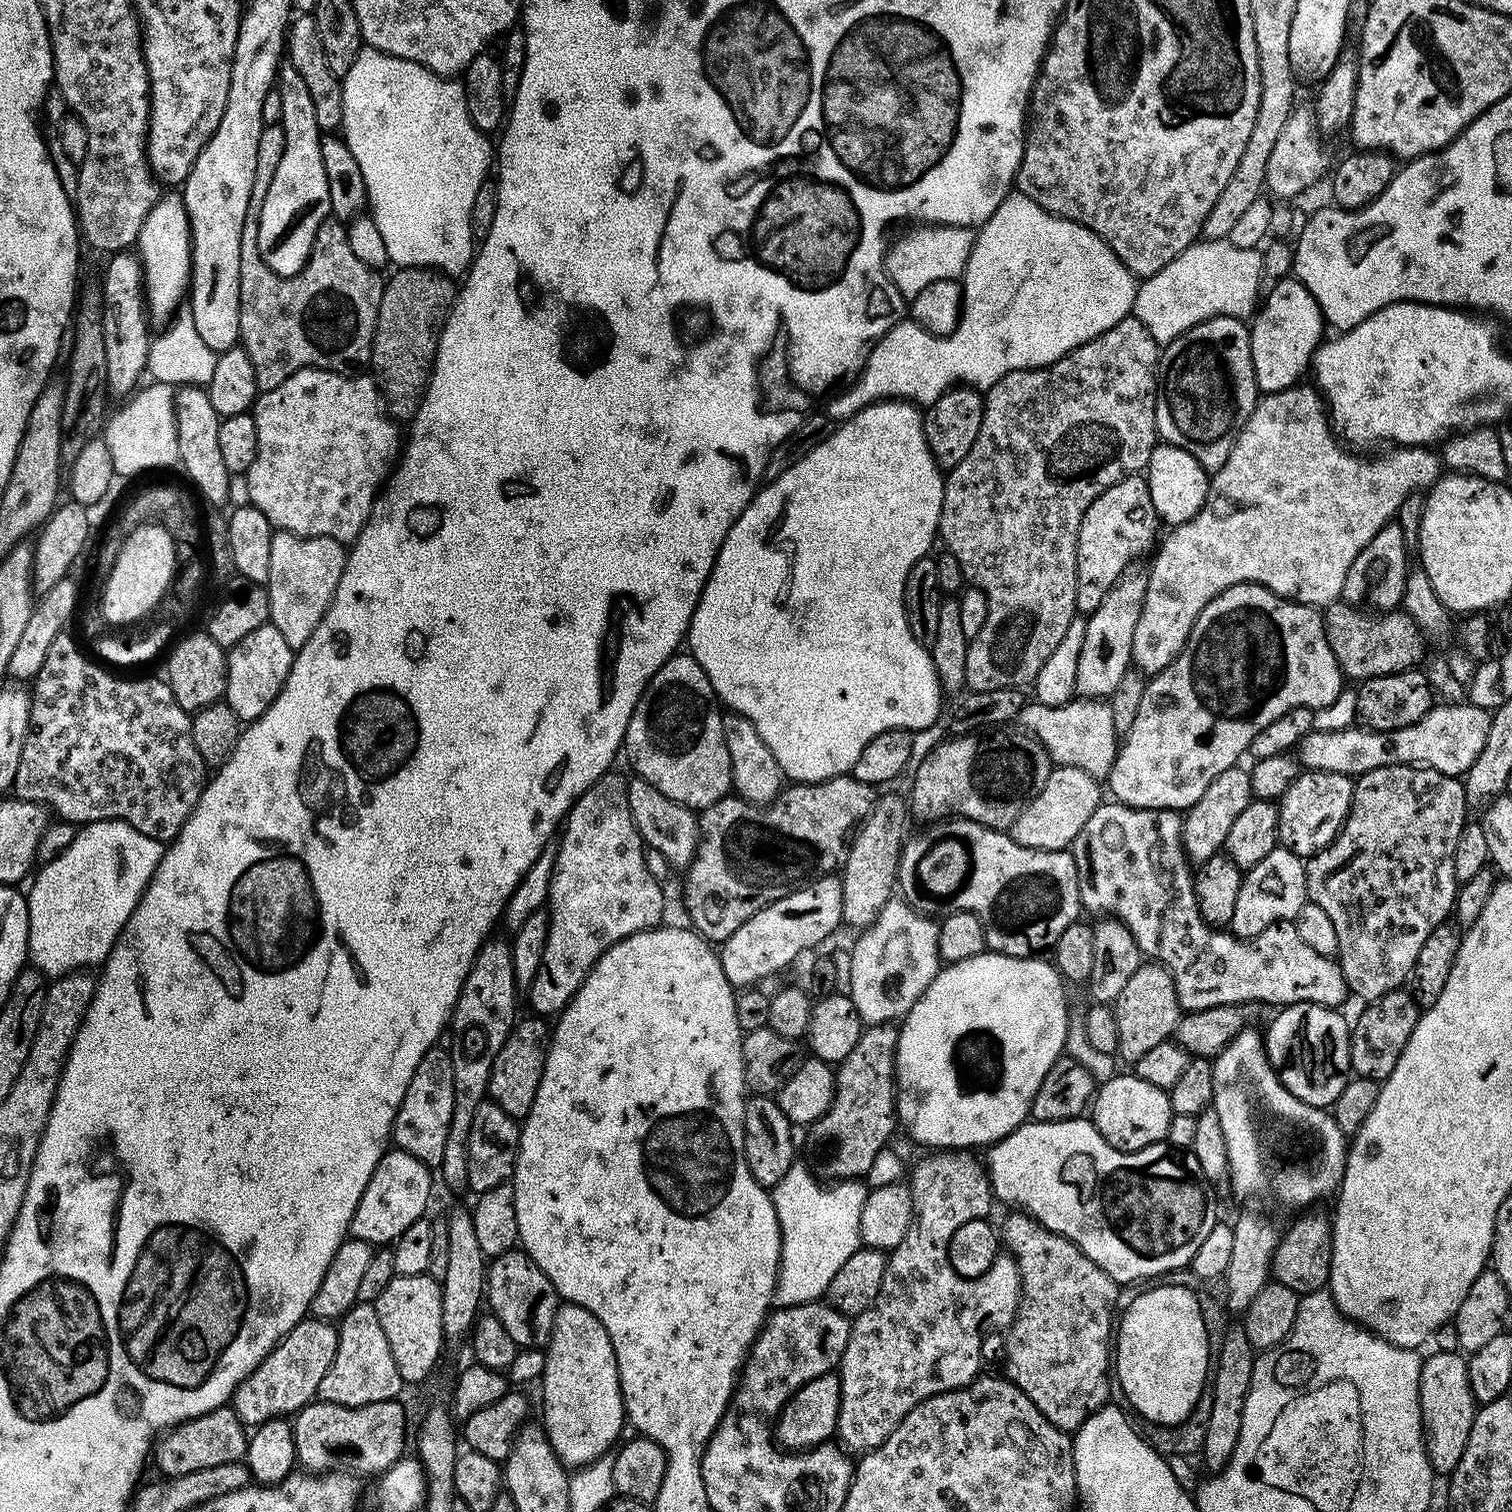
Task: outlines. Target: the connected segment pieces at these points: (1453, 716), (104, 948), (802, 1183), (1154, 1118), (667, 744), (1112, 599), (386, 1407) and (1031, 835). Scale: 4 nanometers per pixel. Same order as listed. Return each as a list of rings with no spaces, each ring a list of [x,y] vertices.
[[[1440,702],[1412,725],[1391,732],[1371,731],[1364,726],[1329,732],[1313,730],[1300,740],[1298,760],[1305,769],[1314,772],[1337,772],[1353,778],[1395,764],[1415,764],[1442,774],[1463,777],[1468,768],[1474,766],[1478,754],[1482,754],[1491,721],[1487,708],[1479,708],[1470,702]]]
[[[99,820],[83,825],[77,831],[74,842],[70,842],[62,854],[39,869],[41,872],[37,874],[32,889],[27,889],[28,954],[31,967],[44,973],[45,977],[59,978],[70,972],[87,969],[87,964],[103,965],[130,914],[134,914],[158,862],[164,857],[164,849],[165,845],[161,841],[142,834],[125,820]]]
[[[792,1163],[790,1170],[786,1170],[780,1181],[770,1188],[772,1205],[780,1227],[780,1273],[776,1276],[774,1300],[781,1308],[819,1301],[827,1293],[830,1282],[834,1282],[834,1274],[838,1274],[838,1270],[846,1266],[846,1258],[850,1258],[850,1254],[862,1247],[860,1219],[869,1189],[859,1179],[825,1182],[818,1178],[807,1163],[804,1164]]]
[[[1135,1074],[1120,1075],[1109,1075],[1105,1079],[1108,1081],[1097,1087],[1090,1105],[1090,1119],[1093,1126],[1098,1130],[1098,1134],[1102,1134],[1102,1138],[1106,1138],[1106,1142],[1110,1142],[1110,1146],[1114,1146],[1120,1152],[1137,1152],[1151,1144],[1161,1143],[1167,1137],[1174,1115],[1168,1092],[1158,1086],[1150,1086],[1150,1082],[1138,1078]]]
[[[677,654],[649,678],[646,690],[640,695],[630,714],[622,752],[623,755],[628,755],[628,760],[636,771],[633,773],[639,779],[650,782],[654,790],[666,794],[666,798],[682,806],[703,810],[714,806],[714,802],[733,791],[730,750],[726,750],[726,738],[722,734],[723,721],[722,708],[716,691],[710,686],[710,678],[706,678],[706,670],[698,666],[692,655]]]
[[[1141,570],[1123,572],[1114,582],[1100,605],[1085,619],[1086,638],[1082,638],[1082,654],[1078,658],[1077,693],[1084,698],[1109,698],[1118,687],[1118,682],[1132,664],[1134,630],[1138,618],[1142,618],[1142,606],[1146,598],[1148,573]]]
[[[399,1399],[370,1402],[370,1406],[338,1406],[313,1402],[295,1413],[292,1437],[301,1469],[312,1474],[350,1472],[368,1476],[387,1470],[405,1455],[404,1439],[408,1436],[408,1416]]]
[[[1074,766],[1053,767],[1050,778],[1046,778],[1046,786],[1042,786],[1039,794],[1012,823],[1012,841],[1030,850],[1064,852],[1074,842],[1074,838],[1078,838],[1082,826],[1090,822],[1090,814],[1094,814],[1094,810],[1100,807],[1100,788],[1102,792],[1101,781],[1086,774],[1086,770],[1078,770]]]

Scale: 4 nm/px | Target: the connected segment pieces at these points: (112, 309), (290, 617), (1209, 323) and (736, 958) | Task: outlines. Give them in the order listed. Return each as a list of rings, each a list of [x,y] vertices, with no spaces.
[[[128,250],[109,255],[107,260],[108,265],[104,268],[104,280],[102,279],[102,338],[106,338],[106,382],[109,393],[116,395],[117,392],[118,395],[127,397],[137,391],[141,383],[139,380],[145,379],[148,351],[153,342],[153,337],[148,336],[150,317],[146,311],[144,295],[144,268],[140,265],[139,255]]]
[[[273,531],[270,542],[270,578],[266,585],[268,618],[282,633],[282,638],[290,642],[293,650],[300,649],[308,641],[318,622],[322,622],[327,614],[342,578],[345,559],[345,545],[334,538],[296,536],[293,532]]]
[[[1212,316],[1163,345],[1160,354],[1156,369],[1157,437],[1194,454],[1210,474],[1230,458],[1236,435],[1258,399],[1249,329],[1241,317]]]
[[[833,874],[831,876],[822,876],[818,880],[813,880],[811,884],[805,884],[797,892],[790,893],[780,900],[775,900],[772,904],[767,904],[758,914],[751,916],[730,938],[723,941],[718,955],[720,965],[726,974],[726,978],[732,984],[733,989],[743,990],[749,986],[759,985],[760,980],[767,976],[772,976],[775,972],[783,970],[787,964],[792,964],[807,948],[812,948],[815,944],[820,944],[836,927],[842,924],[842,882],[840,876]]]

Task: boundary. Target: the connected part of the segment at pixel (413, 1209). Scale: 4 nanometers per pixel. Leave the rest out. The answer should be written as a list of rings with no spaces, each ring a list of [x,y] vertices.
[[[398,1147],[385,1152],[378,1166],[374,1166],[374,1174],[370,1174],[370,1182],[366,1182],[366,1190],[362,1190],[362,1198],[352,1215],[351,1239],[388,1246],[398,1239],[402,1230],[425,1219],[424,1211],[432,1200],[432,1176],[434,1180],[433,1169],[414,1158],[414,1154],[406,1154]]]

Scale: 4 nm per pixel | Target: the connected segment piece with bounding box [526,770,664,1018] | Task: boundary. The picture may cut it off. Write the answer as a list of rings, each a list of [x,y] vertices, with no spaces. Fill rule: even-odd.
[[[609,770],[598,778],[598,782],[594,782],[584,791],[572,809],[568,811],[566,819],[562,824],[562,831],[559,833],[560,844],[556,848],[556,865],[552,871],[550,878],[550,890],[548,891],[548,902],[546,911],[550,918],[550,934],[546,938],[546,950],[542,954],[542,962],[538,966],[538,974],[534,974],[534,982],[526,990],[528,996],[528,1004],[533,1008],[533,1013],[539,1014],[541,1017],[551,1017],[553,1014],[563,1012],[564,1007],[572,1001],[573,994],[582,986],[582,982],[588,977],[588,972],[598,962],[598,958],[609,948],[617,944],[619,940],[624,940],[628,936],[633,936],[639,932],[646,932],[649,928],[655,928],[661,923],[660,920],[664,916],[664,892],[660,889],[660,884],[656,881],[654,873],[648,869],[648,860],[644,857],[646,853],[646,845],[640,836],[640,831],[634,826],[634,818],[630,814],[630,806],[628,805],[628,780],[625,777],[615,776],[615,771]]]

